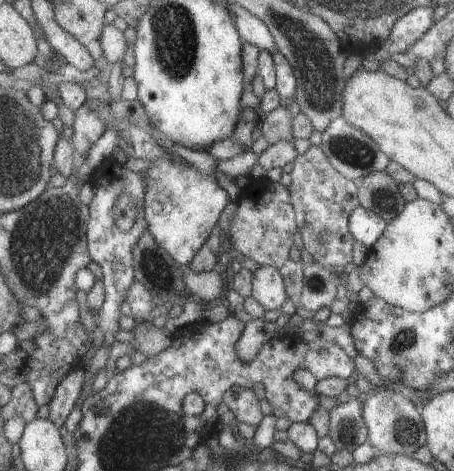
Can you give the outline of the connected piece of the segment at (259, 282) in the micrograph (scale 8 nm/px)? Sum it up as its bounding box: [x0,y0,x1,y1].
[250,265,287,310]

